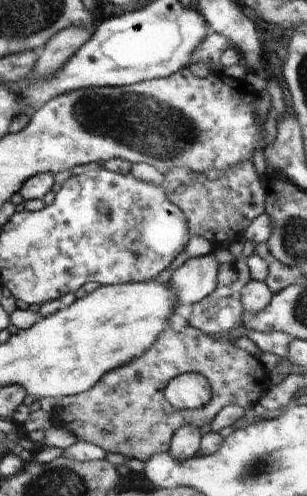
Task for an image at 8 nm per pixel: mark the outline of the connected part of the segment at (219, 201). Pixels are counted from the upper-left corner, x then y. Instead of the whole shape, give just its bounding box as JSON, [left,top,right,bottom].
[160,161,265,251]

